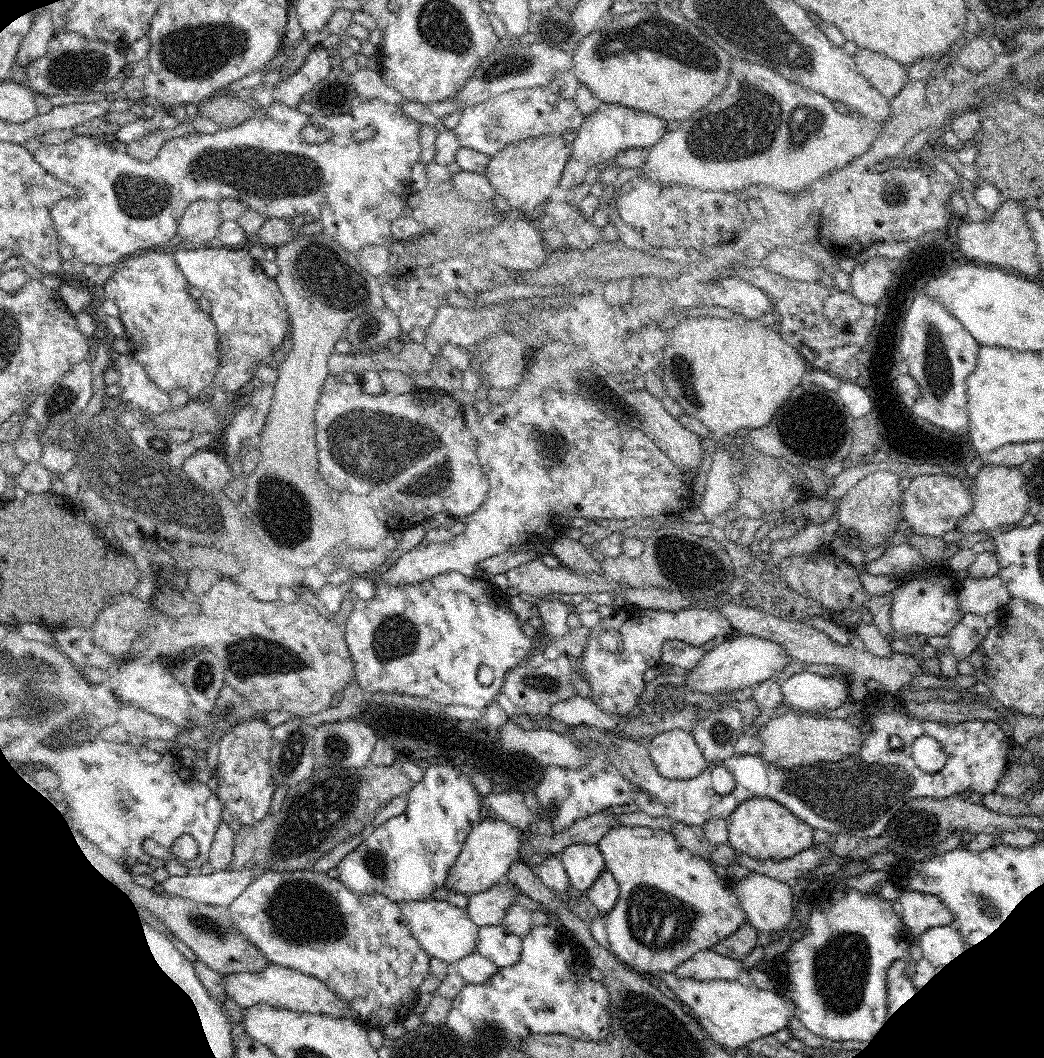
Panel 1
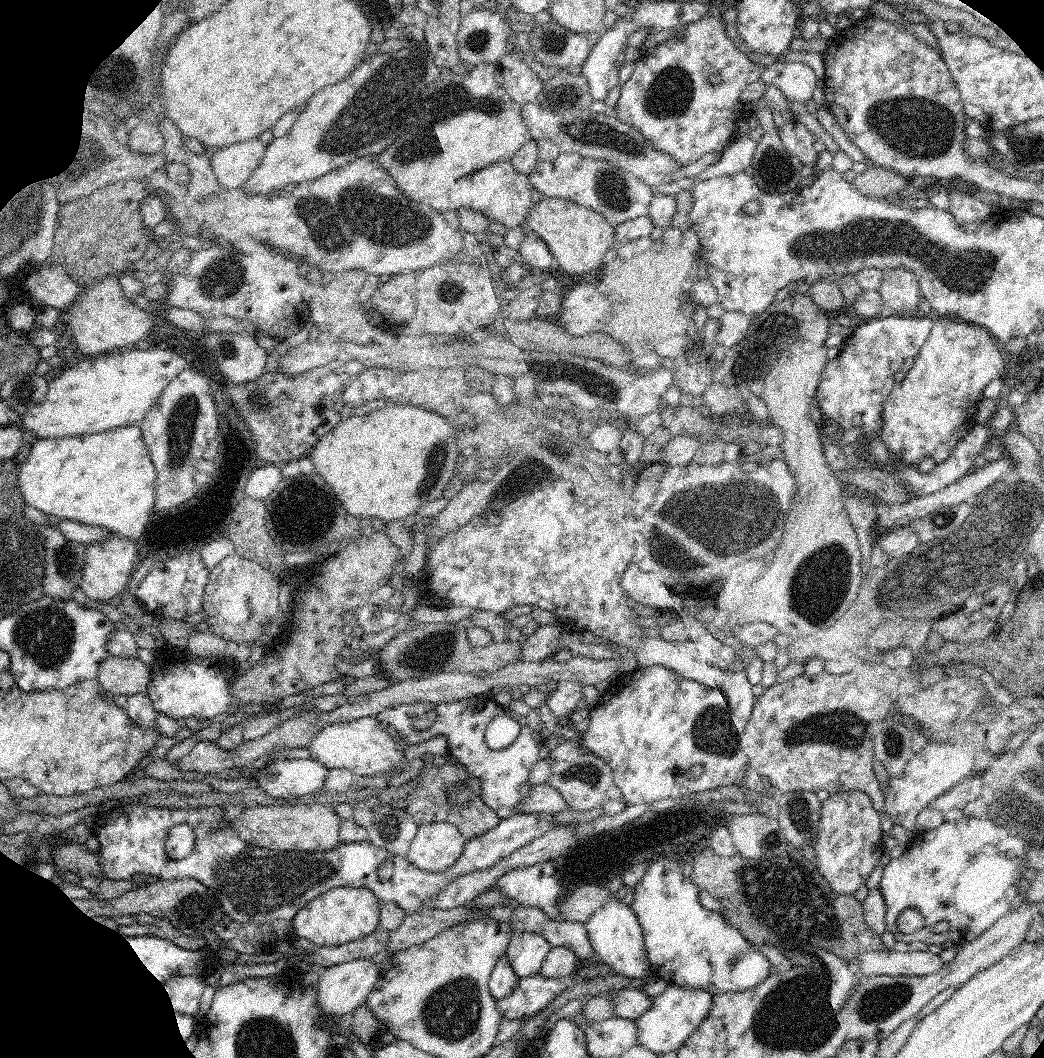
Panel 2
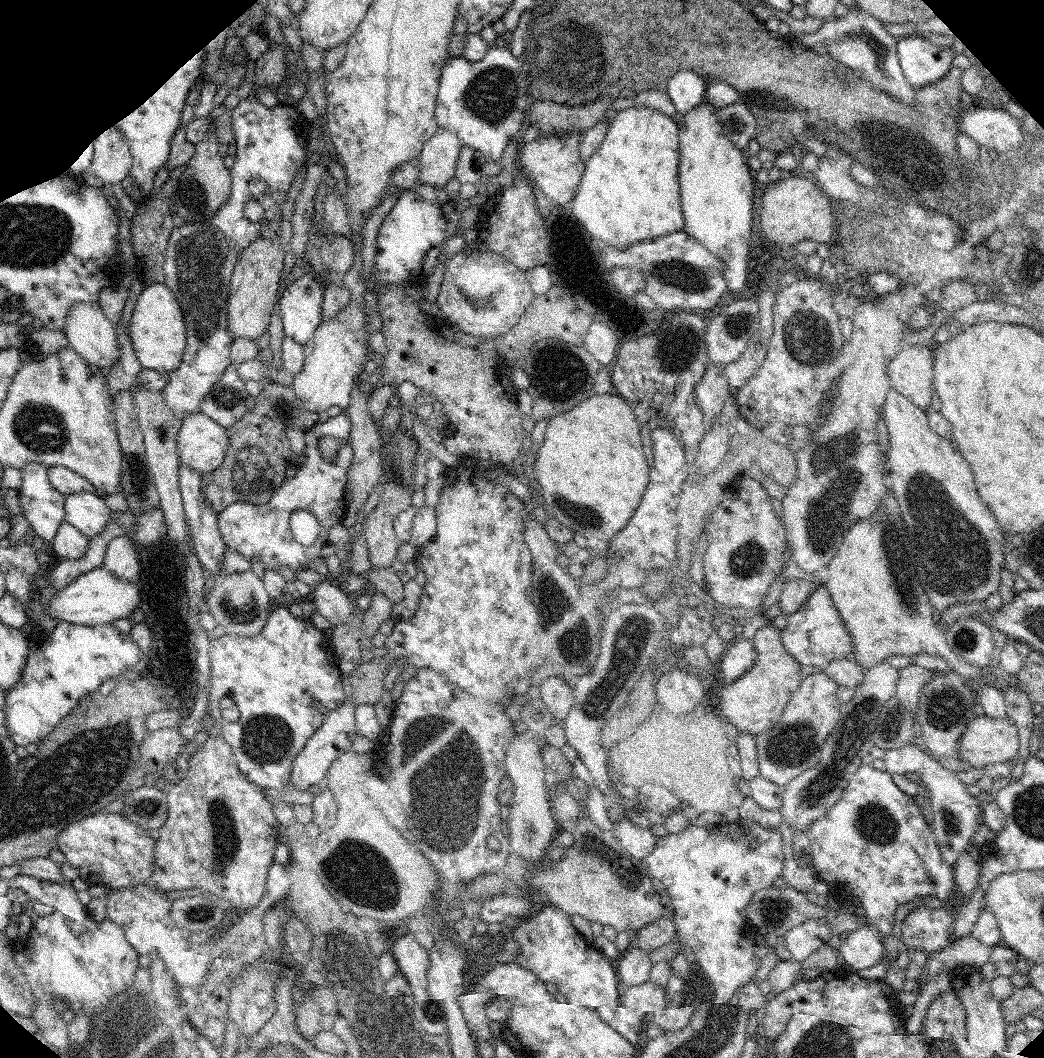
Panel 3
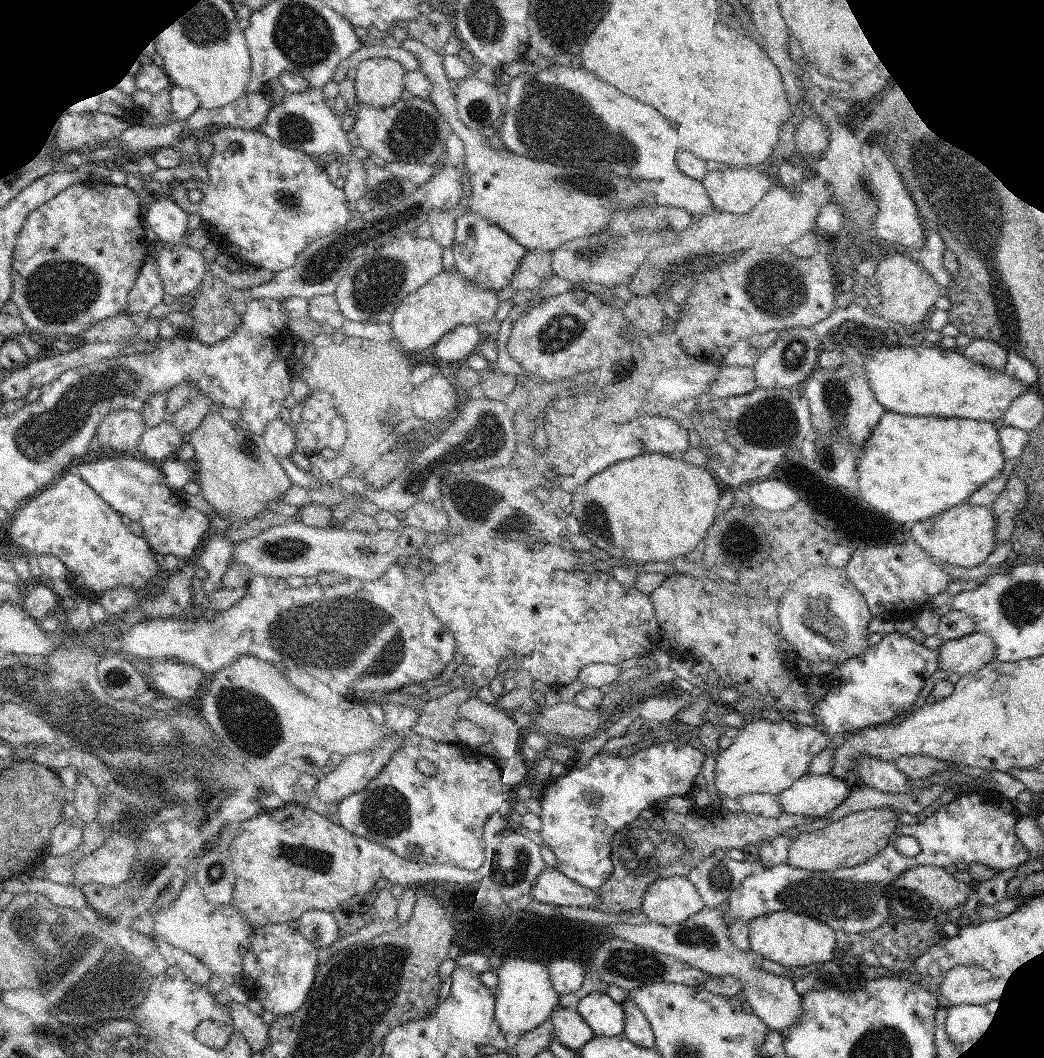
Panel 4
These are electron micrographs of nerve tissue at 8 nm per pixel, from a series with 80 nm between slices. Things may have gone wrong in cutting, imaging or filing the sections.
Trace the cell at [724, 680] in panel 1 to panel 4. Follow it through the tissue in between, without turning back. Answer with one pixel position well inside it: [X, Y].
[768, 758]

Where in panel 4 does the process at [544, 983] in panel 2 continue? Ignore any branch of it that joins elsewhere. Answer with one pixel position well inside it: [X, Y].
[616, 1057]

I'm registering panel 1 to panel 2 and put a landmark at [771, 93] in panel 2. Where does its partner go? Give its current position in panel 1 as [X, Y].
[338, 21]

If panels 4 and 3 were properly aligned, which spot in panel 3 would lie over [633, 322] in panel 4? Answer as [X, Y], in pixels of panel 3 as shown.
[779, 480]

